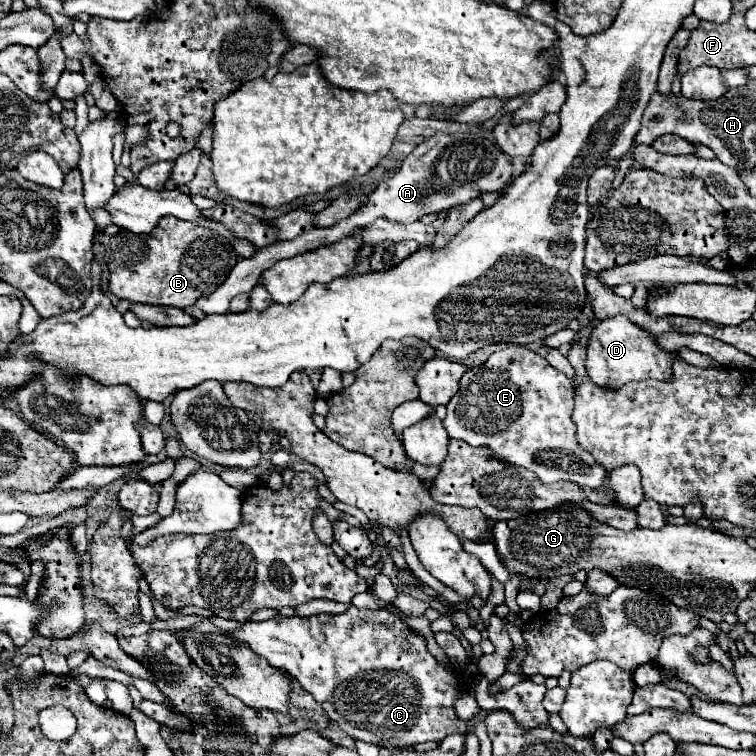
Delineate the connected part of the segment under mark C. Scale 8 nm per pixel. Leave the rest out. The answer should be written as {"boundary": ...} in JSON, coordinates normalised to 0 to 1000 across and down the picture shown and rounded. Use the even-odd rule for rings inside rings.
{"boundary":[[[463,802],[447,815],[365,815],[349,823],[325,823],[315,836],[307,836],[307,844],[328,849],[341,868],[349,868],[360,881],[392,897],[421,926],[437,952],[471,979],[532,992],[566,979],[585,981],[595,971],[619,971],[624,966],[622,955],[611,955],[601,942],[601,929],[608,923],[614,907],[619,907],[619,899],[608,894],[611,889],[601,892],[579,876],[566,862],[563,844],[513,807],[474,807]]]}

